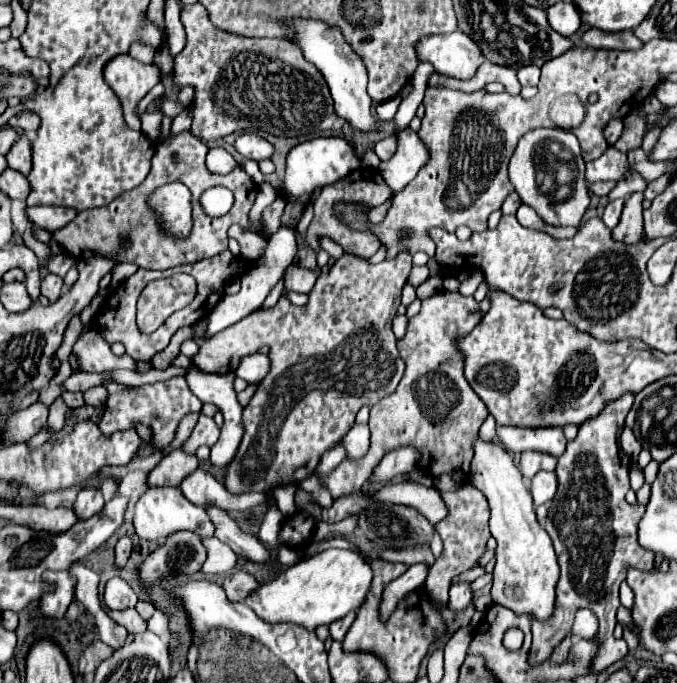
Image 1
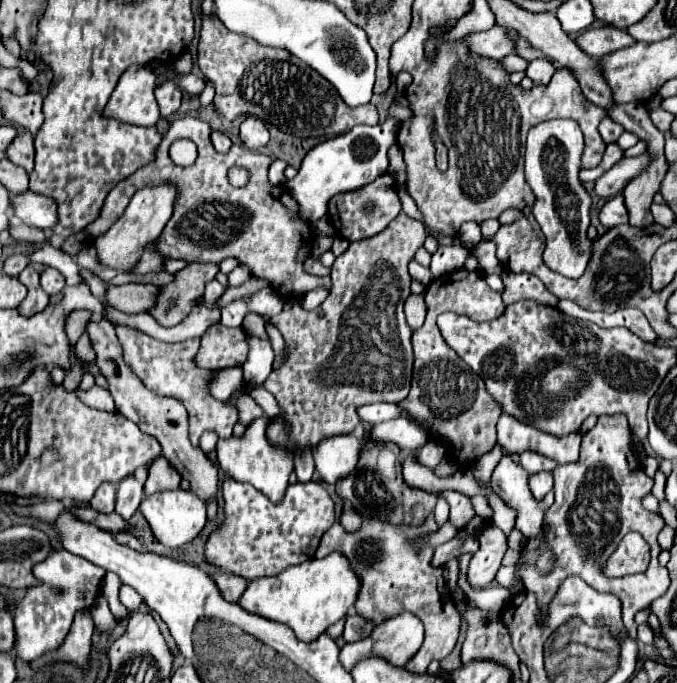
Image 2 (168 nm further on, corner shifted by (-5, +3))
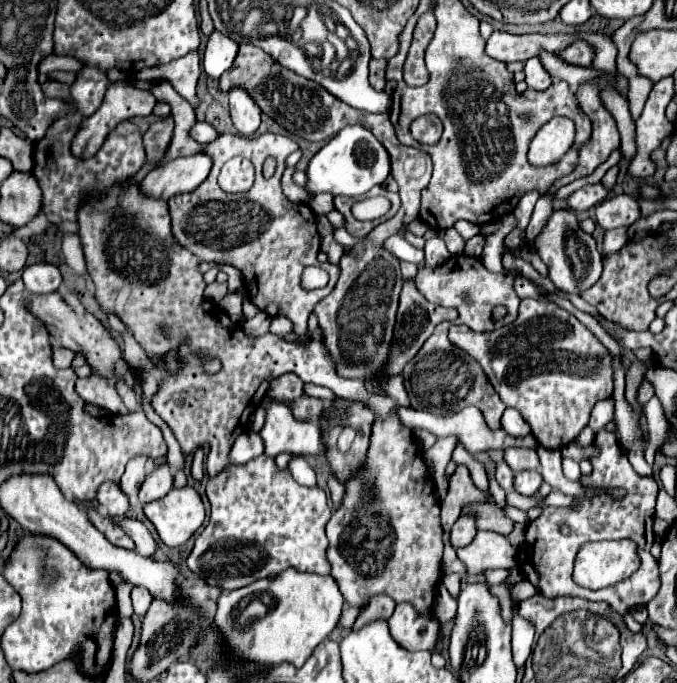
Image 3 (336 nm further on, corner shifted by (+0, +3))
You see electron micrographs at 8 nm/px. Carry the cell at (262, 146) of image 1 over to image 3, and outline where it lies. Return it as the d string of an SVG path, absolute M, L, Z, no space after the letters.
M242 87L230 89L228 97L230 97L230 117L238 133L246 137L254 135L256 129L260 127L260 109L256 101Z

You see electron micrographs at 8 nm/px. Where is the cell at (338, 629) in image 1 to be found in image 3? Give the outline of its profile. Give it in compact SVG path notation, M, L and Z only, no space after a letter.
M378 595L378 597L372 597L368 601L368 605L364 607L364 611L360 613L354 629L360 629L362 625L374 621L374 619L390 619L392 613L394 613L394 599L392 597L386 597L386 595Z

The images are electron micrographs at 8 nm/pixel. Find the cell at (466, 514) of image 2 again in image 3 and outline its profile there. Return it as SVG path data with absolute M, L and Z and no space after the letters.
M470 503L464 507L464 511L478 513L476 515L478 529L496 531L502 535L510 535L510 531L514 529L514 521L510 517L506 517L504 511L500 507L496 507L494 503Z

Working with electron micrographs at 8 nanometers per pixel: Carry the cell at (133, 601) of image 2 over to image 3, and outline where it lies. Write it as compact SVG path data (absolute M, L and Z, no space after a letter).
M134 587L132 589L132 603L134 603L134 613L136 615L144 615L152 603L152 595L150 591L142 589L142 587Z

